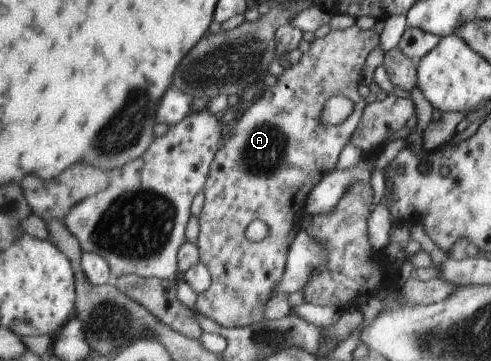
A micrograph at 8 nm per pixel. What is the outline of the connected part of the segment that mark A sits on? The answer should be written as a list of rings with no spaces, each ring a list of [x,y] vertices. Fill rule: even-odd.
[[[356,24],[344,30],[333,29],[325,37],[315,39],[310,44],[309,51],[301,54],[299,62],[291,63],[291,67],[283,70],[282,74],[278,76],[275,86],[268,87],[267,90],[265,89],[261,97],[259,97],[241,118],[233,124],[233,128],[230,126],[229,138],[225,140],[223,148],[217,150],[215,158],[211,163],[209,175],[203,190],[205,194],[203,209],[201,209],[198,216],[200,232],[196,245],[198,248],[199,260],[210,270],[212,276],[212,282],[209,288],[207,288],[204,293],[199,293],[197,295],[194,307],[200,314],[203,314],[203,316],[207,316],[207,318],[214,320],[217,324],[224,327],[244,327],[249,326],[249,324],[261,322],[264,319],[263,312],[265,304],[274,296],[273,290],[277,288],[277,284],[281,282],[283,273],[285,272],[288,248],[291,244],[289,242],[289,234],[293,234],[293,230],[299,226],[299,224],[293,224],[293,222],[295,222],[295,216],[297,216],[297,212],[303,208],[305,200],[308,199],[309,192],[317,186],[317,183],[325,175],[335,169],[341,150],[350,142],[350,138],[353,136],[355,130],[357,130],[357,125],[361,122],[361,117],[367,104],[363,96],[359,95],[357,87],[360,84],[361,70],[363,70],[363,66],[365,66],[367,55],[379,42],[380,34],[377,34],[373,28],[370,30],[361,30]],[[332,96],[345,96],[345,98],[349,98],[349,100],[353,102],[353,112],[349,115],[349,118],[335,126],[331,124],[321,124],[320,120],[320,112],[323,112],[324,102],[327,102]],[[253,220],[261,220],[261,222],[265,222],[269,228],[268,236],[266,236],[264,240],[261,240],[261,242],[251,242],[247,239],[247,236],[245,236],[245,230],[247,230],[247,226],[249,226]]]

